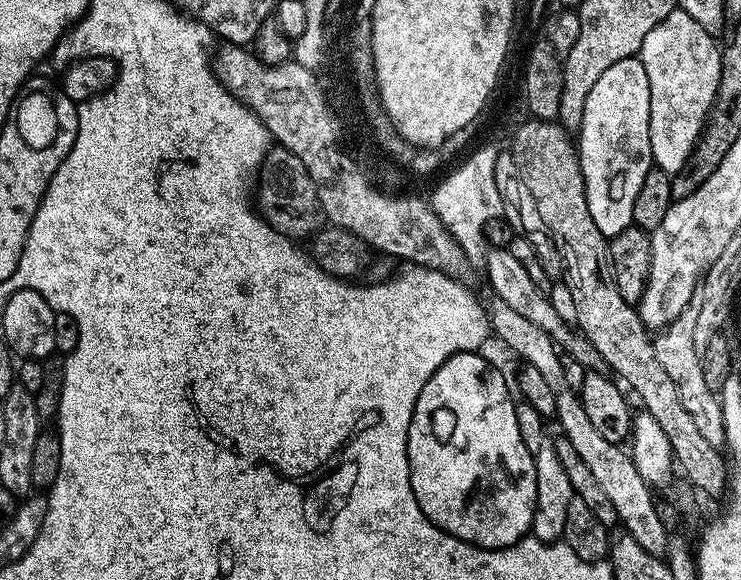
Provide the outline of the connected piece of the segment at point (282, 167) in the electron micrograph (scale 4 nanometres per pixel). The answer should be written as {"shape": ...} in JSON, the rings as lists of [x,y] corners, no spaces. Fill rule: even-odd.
{"shape":[[[279,146],[269,147],[264,155],[264,161],[260,164],[258,173],[258,196],[260,192],[260,204],[258,200],[258,211],[264,220],[274,230],[278,230],[284,236],[297,238],[312,237],[315,232],[319,232],[325,227],[326,217],[320,199],[318,190],[302,162],[290,150]]]}

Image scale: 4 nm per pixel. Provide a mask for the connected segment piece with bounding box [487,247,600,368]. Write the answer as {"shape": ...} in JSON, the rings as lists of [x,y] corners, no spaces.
{"shape":[[[489,247],[488,252],[488,282],[492,286],[495,299],[501,304],[510,306],[510,310],[522,314],[522,318],[534,322],[538,330],[546,330],[550,338],[567,354],[578,360],[584,367],[590,368],[599,363],[599,354],[596,347],[588,341],[587,337],[581,334],[573,325],[564,324],[562,318],[558,318],[558,310],[554,310],[549,293],[539,287],[537,281],[530,278],[526,266],[518,262],[515,251],[506,248]]]}

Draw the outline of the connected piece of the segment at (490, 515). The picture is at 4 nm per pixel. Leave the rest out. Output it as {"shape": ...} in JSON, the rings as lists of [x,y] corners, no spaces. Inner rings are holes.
{"shape":[[[455,352],[450,359],[442,362],[438,370],[422,386],[422,394],[418,394],[418,402],[414,406],[412,421],[408,427],[408,464],[410,465],[410,486],[414,490],[414,498],[426,514],[426,518],[434,526],[444,532],[449,532],[454,538],[464,540],[468,544],[476,544],[480,548],[508,548],[516,544],[525,535],[526,530],[532,527],[532,515],[536,513],[536,461],[534,454],[524,448],[522,434],[516,432],[516,405],[515,399],[508,393],[508,384],[500,377],[496,368],[491,368],[486,361],[481,360],[481,353]]]}

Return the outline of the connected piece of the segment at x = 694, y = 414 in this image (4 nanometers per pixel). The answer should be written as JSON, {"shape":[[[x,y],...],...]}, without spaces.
{"shape":[[[689,306],[673,324],[668,325],[655,337],[654,343],[658,363],[662,366],[662,370],[666,370],[666,374],[672,379],[674,386],[678,386],[678,394],[682,394],[682,406],[686,406],[686,410],[690,413],[690,418],[694,418],[698,430],[702,430],[702,438],[706,438],[706,442],[720,446],[725,443],[724,415],[720,397],[706,384],[706,374],[702,372],[702,358],[694,350],[694,326],[697,322],[696,309]]]}

